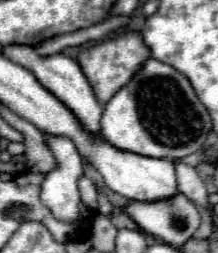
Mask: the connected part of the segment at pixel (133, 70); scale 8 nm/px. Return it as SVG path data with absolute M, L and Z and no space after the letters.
M128 29L128 31L124 31L124 33L120 33L112 39L104 39L98 45L80 49L78 65L82 67L84 75L88 77L88 83L92 85L92 89L96 93L96 99L102 105L106 105L114 97L114 93L118 93L140 71L140 65L144 65L144 61L148 61L150 57L152 55L150 55L148 45L144 45L142 33Z

